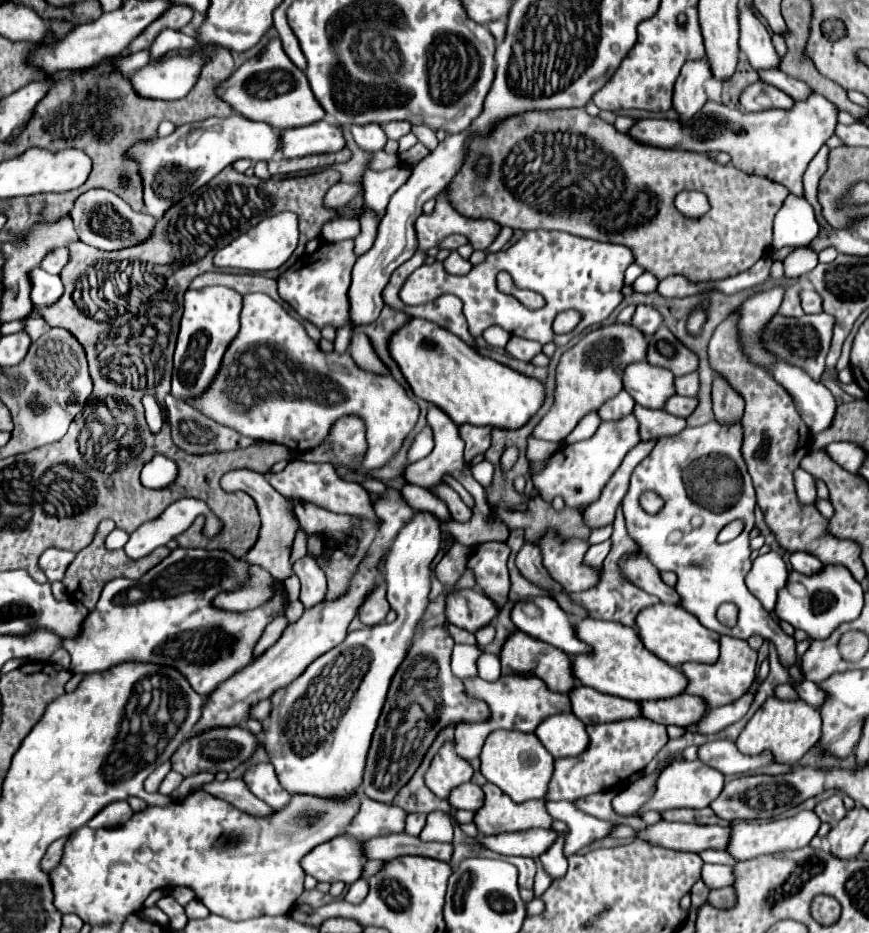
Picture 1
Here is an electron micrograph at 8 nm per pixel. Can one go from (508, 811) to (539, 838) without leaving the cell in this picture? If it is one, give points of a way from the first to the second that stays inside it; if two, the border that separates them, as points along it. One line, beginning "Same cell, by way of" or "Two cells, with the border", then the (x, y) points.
Two cells, with the border (480, 834), (482, 834), (483, 836), (494, 836), (499, 835), (500, 833), (515, 833), (535, 828), (553, 830)

